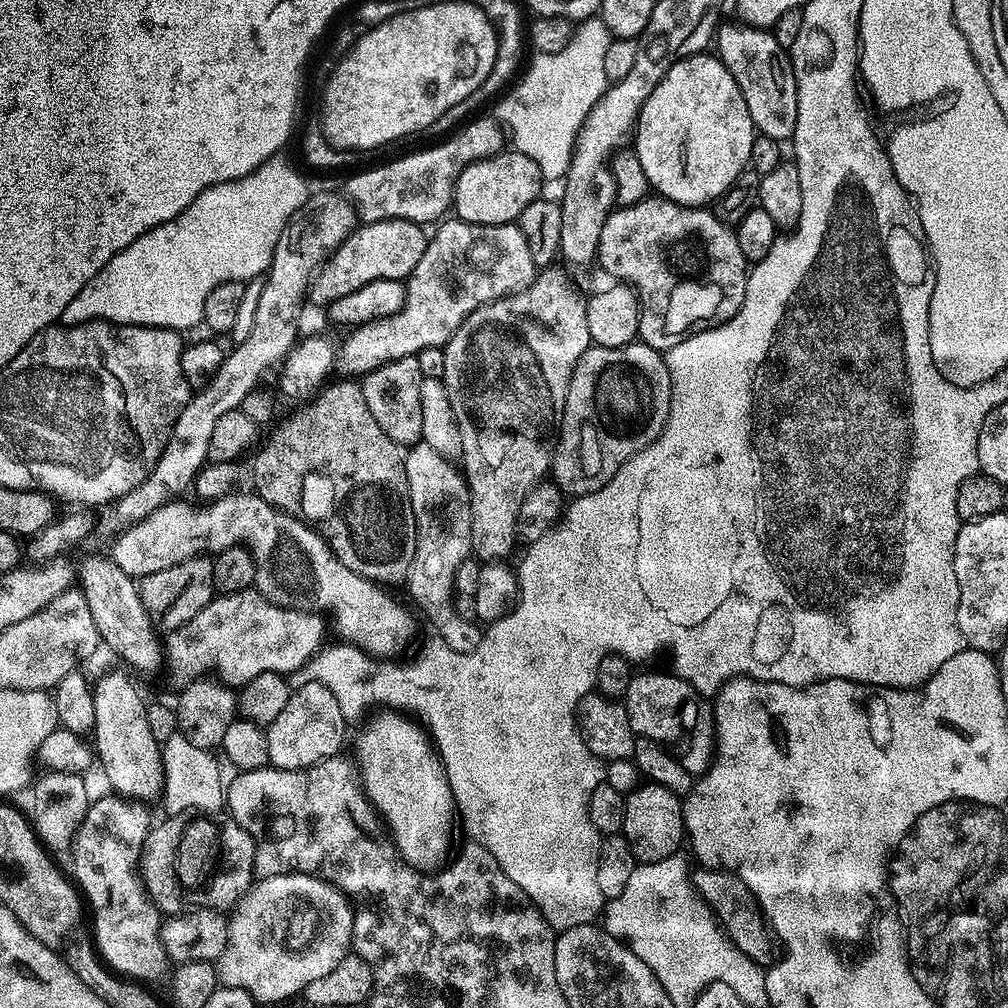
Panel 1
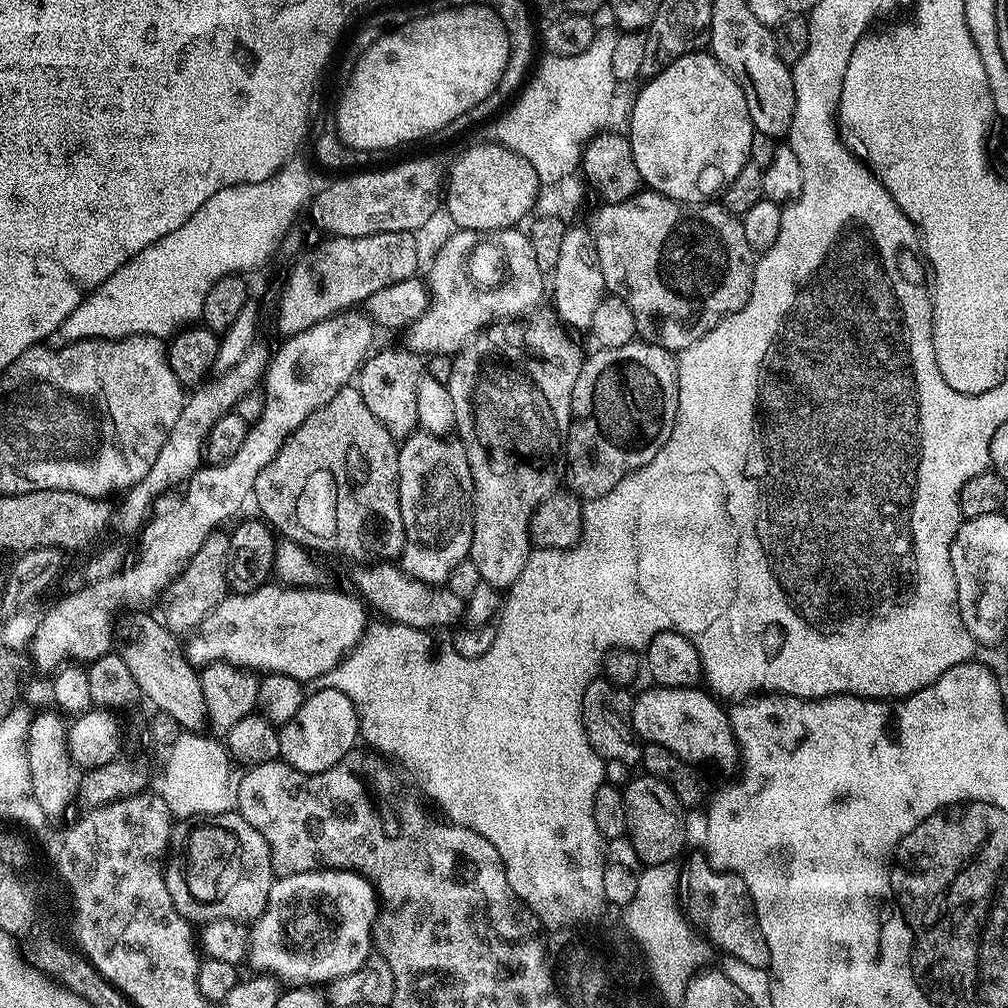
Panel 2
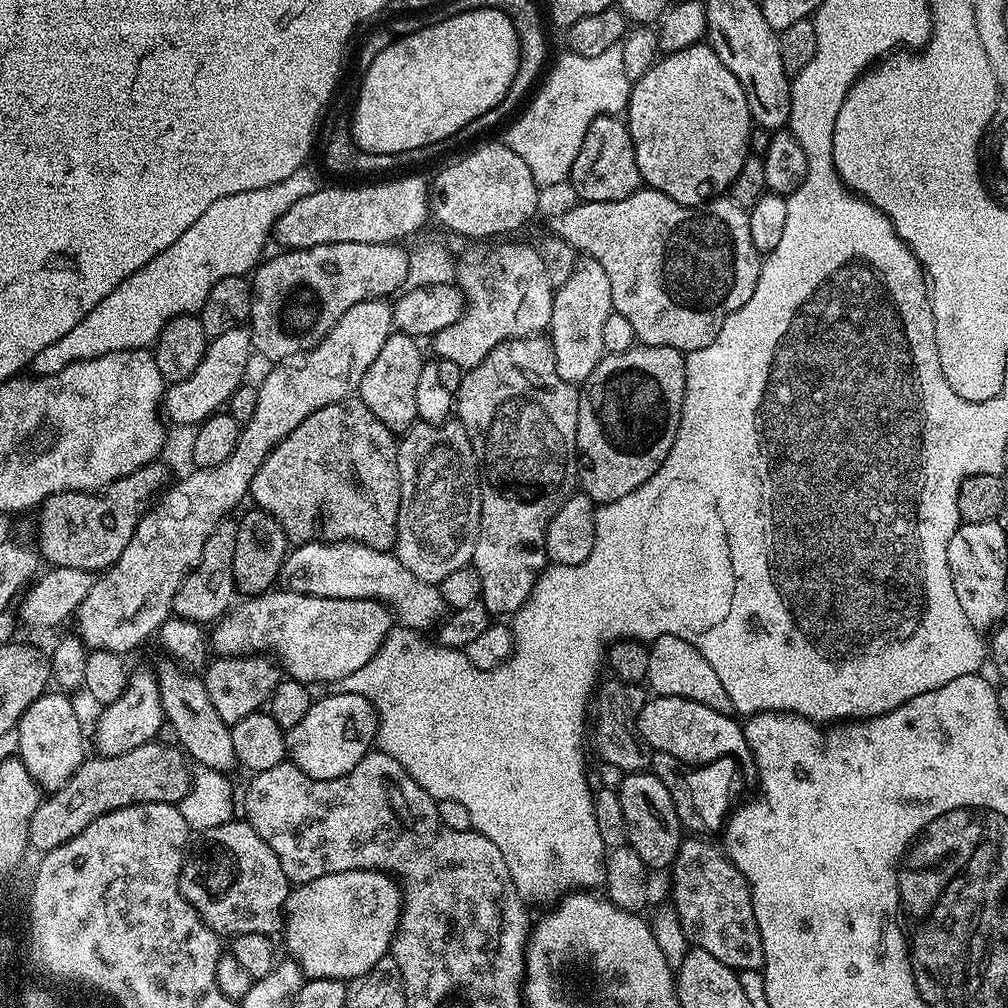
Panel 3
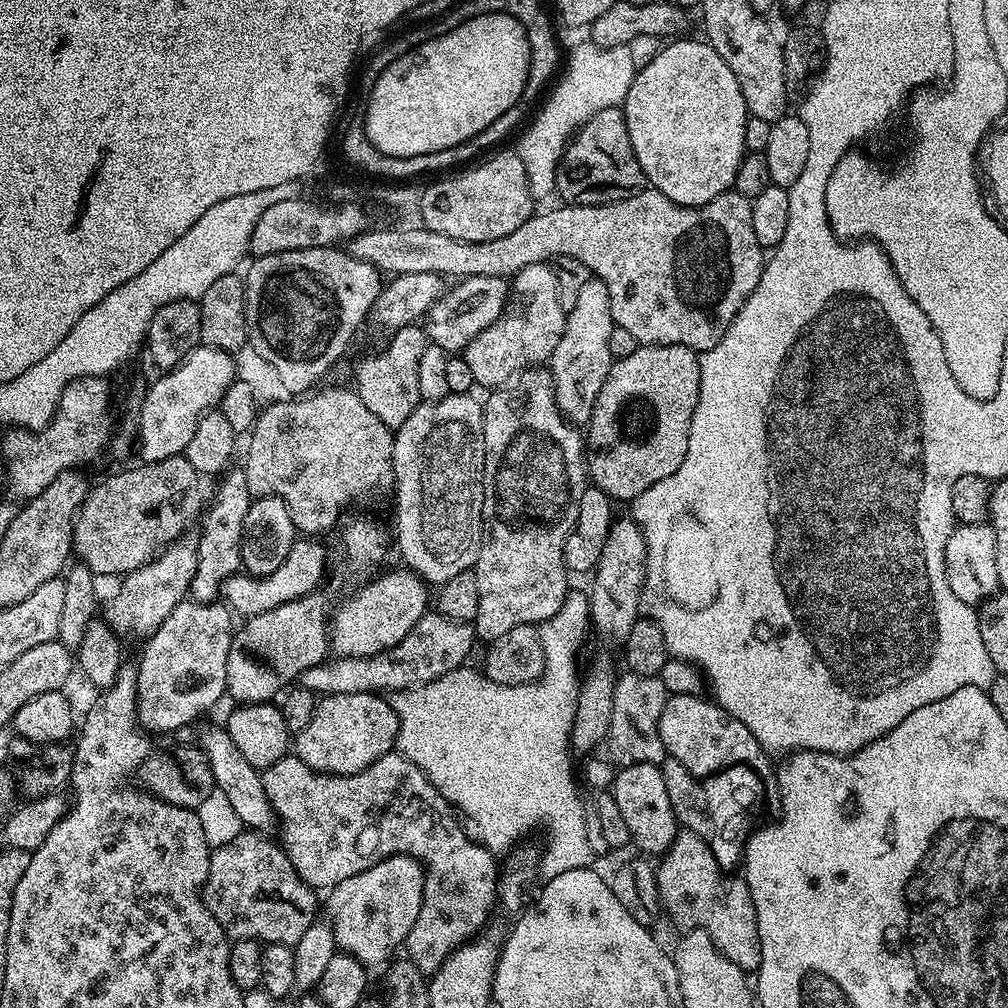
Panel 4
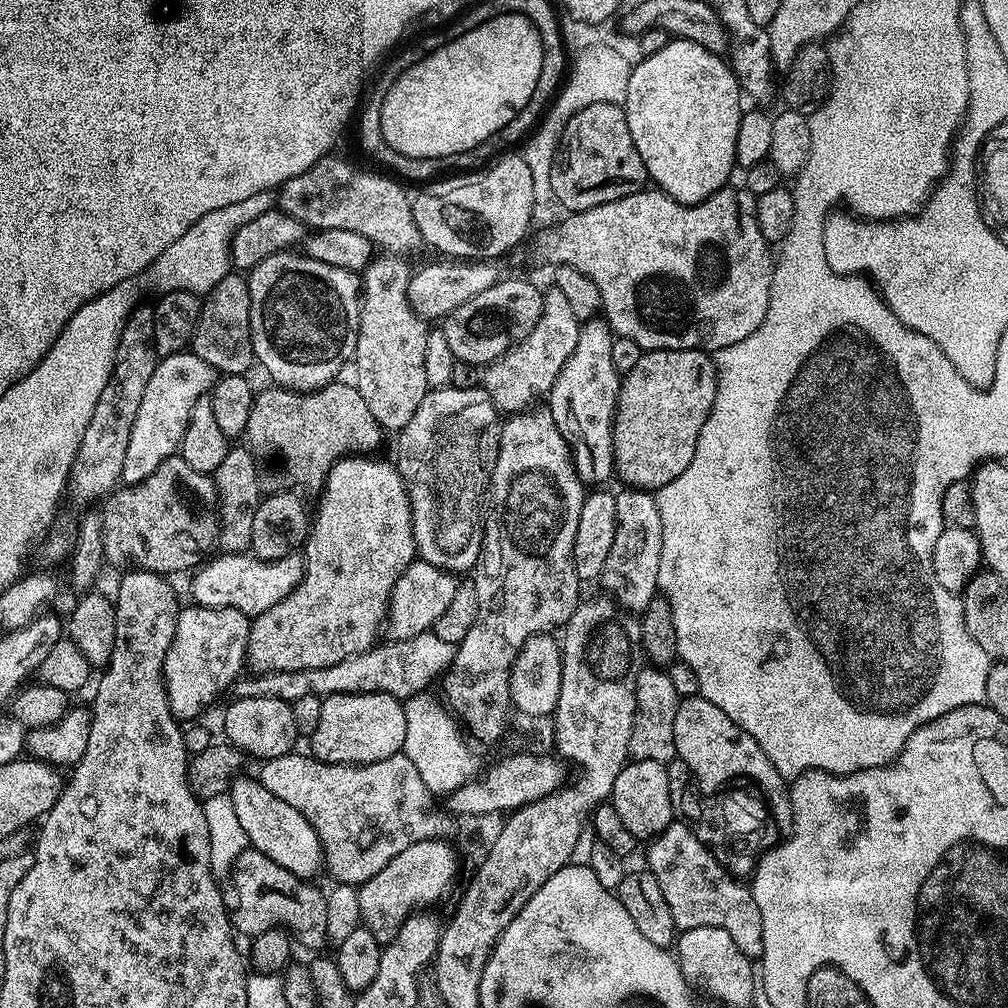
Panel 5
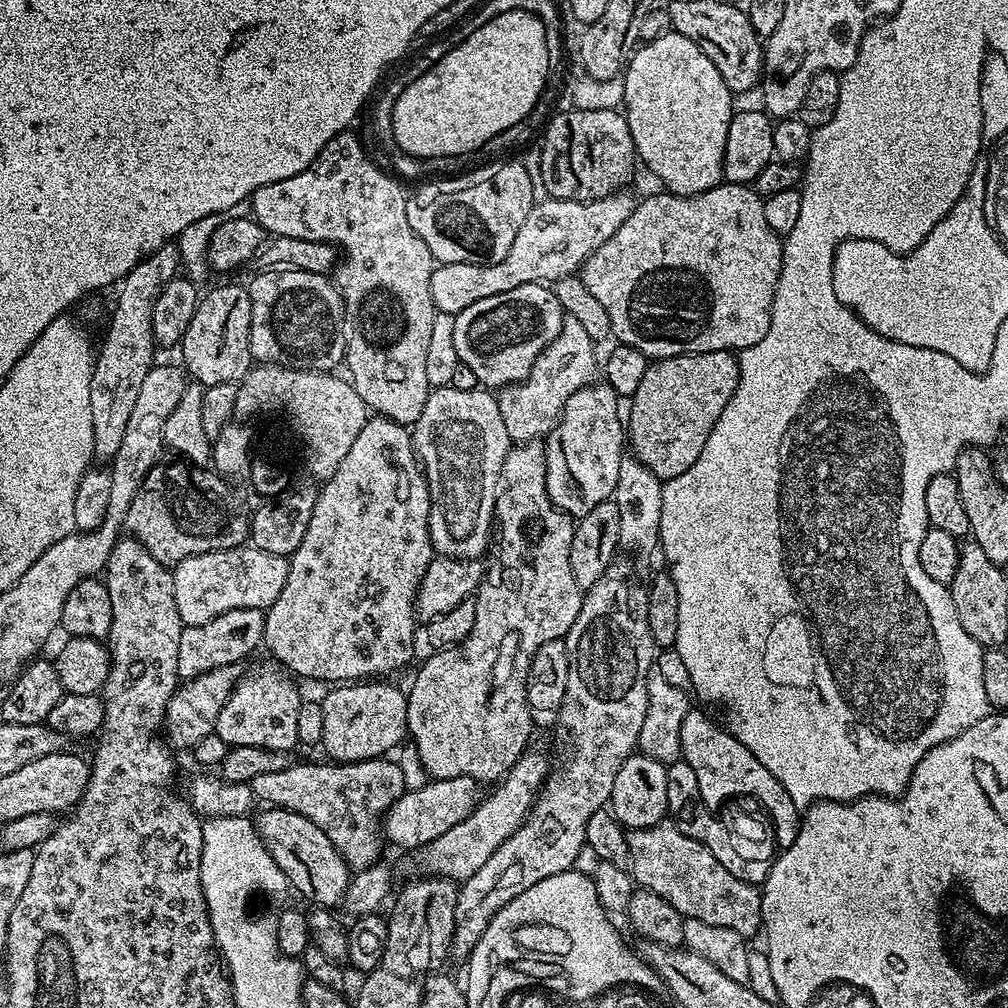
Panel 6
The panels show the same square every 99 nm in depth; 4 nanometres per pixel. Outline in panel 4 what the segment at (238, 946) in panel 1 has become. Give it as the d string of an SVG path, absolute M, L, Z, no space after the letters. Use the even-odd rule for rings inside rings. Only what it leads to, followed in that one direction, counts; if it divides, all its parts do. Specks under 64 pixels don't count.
M391 856L362 874L354 874L354 878L346 878L329 892L327 919L336 935L337 949L356 956L366 966L383 965L397 955L396 947L407 941L414 922L418 922L424 866L412 856Z

